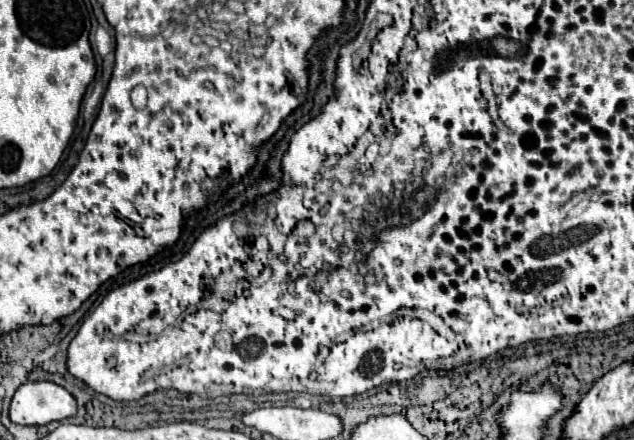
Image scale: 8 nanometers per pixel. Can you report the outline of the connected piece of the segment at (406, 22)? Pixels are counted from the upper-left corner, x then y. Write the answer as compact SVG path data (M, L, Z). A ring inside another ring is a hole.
M411 17L400 18L399 24L393 24L378 32L372 40L371 53L377 59L390 59L391 65L397 64L400 50L404 46L406 35L411 31Z

